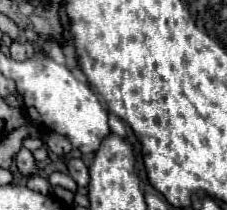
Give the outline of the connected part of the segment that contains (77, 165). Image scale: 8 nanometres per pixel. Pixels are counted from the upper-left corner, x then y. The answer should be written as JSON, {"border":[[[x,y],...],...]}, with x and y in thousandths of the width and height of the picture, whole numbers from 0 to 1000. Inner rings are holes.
{"border":[[[317,752],[300,771],[300,819],[344,886],[388,886],[388,800],[370,790],[370,771],[352,752]]]}

